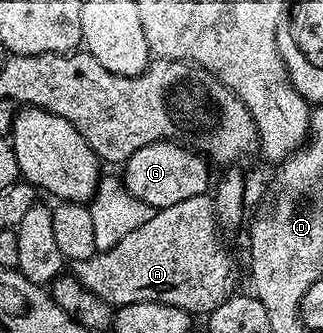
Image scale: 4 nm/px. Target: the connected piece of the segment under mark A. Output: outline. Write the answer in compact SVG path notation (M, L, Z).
M195 195L195 199L183 199L183 203L175 203L175 207L167 207L166 209L158 209L147 223L139 227L138 230L128 232L119 243L116 243L110 250L96 252L92 257L76 262L72 266L72 276L77 278L79 283L83 283L83 287L87 287L87 291L91 291L95 295L99 295L99 299L103 299L107 304L120 307L122 305L130 305L131 303L167 303L179 307L183 311L187 311L191 315L208 315L212 313L215 307L219 307L219 303L226 301L228 297L234 296L237 285L237 265L233 262L233 257L229 254L227 246L221 242L222 234L219 232L217 224L217 216L213 210L213 199L209 195Z

